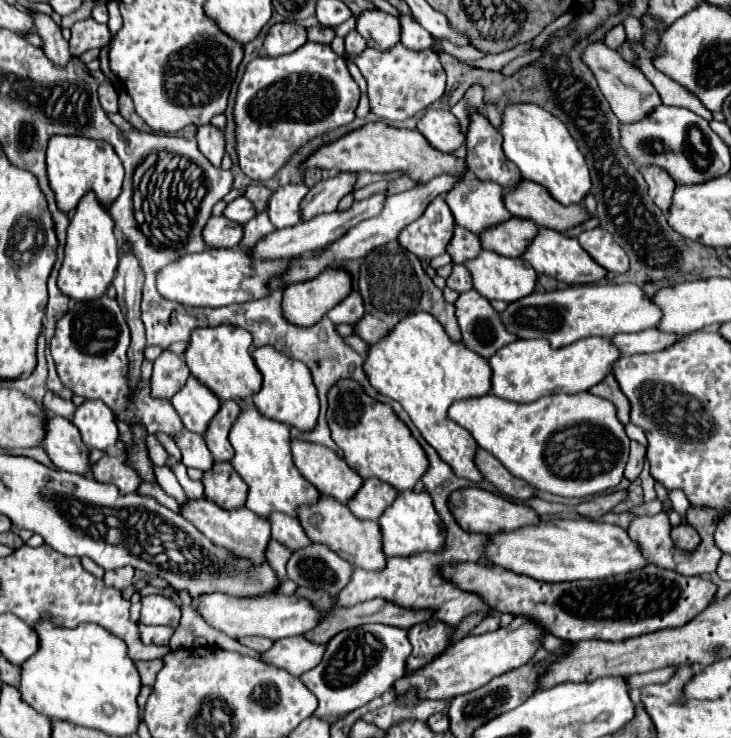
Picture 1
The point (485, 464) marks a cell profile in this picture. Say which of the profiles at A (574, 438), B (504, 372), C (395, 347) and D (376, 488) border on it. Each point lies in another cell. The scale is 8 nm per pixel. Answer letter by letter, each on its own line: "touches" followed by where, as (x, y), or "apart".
A: touches (504, 466)
B: apart
C: touches (475, 464)
D: apart

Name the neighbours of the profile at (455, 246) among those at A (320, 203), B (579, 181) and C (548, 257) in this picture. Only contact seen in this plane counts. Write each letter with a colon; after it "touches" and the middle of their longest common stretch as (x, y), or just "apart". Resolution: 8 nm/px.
A: apart
B: apart
C: apart

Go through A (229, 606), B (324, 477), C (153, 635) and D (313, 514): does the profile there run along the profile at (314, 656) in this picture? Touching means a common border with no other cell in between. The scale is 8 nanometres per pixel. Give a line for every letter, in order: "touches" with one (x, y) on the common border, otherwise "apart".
A: touches (287, 637)
B: apart
C: apart
D: apart

